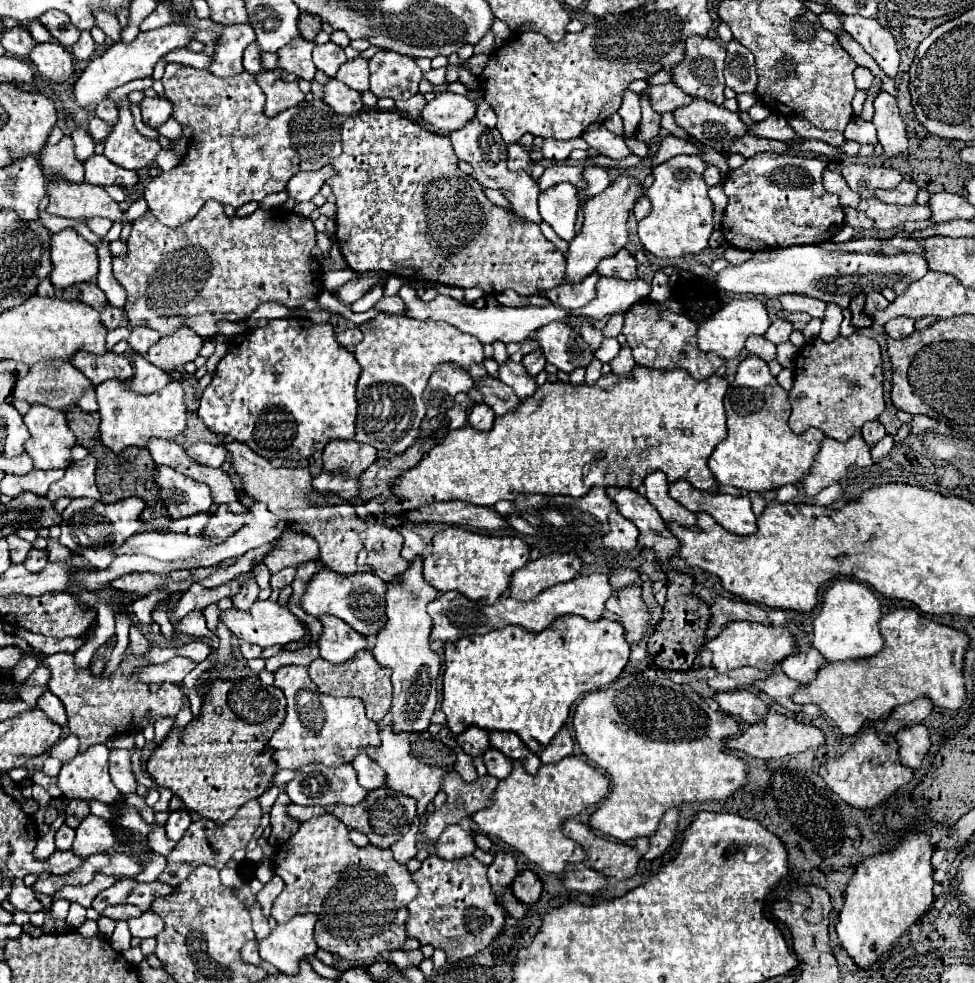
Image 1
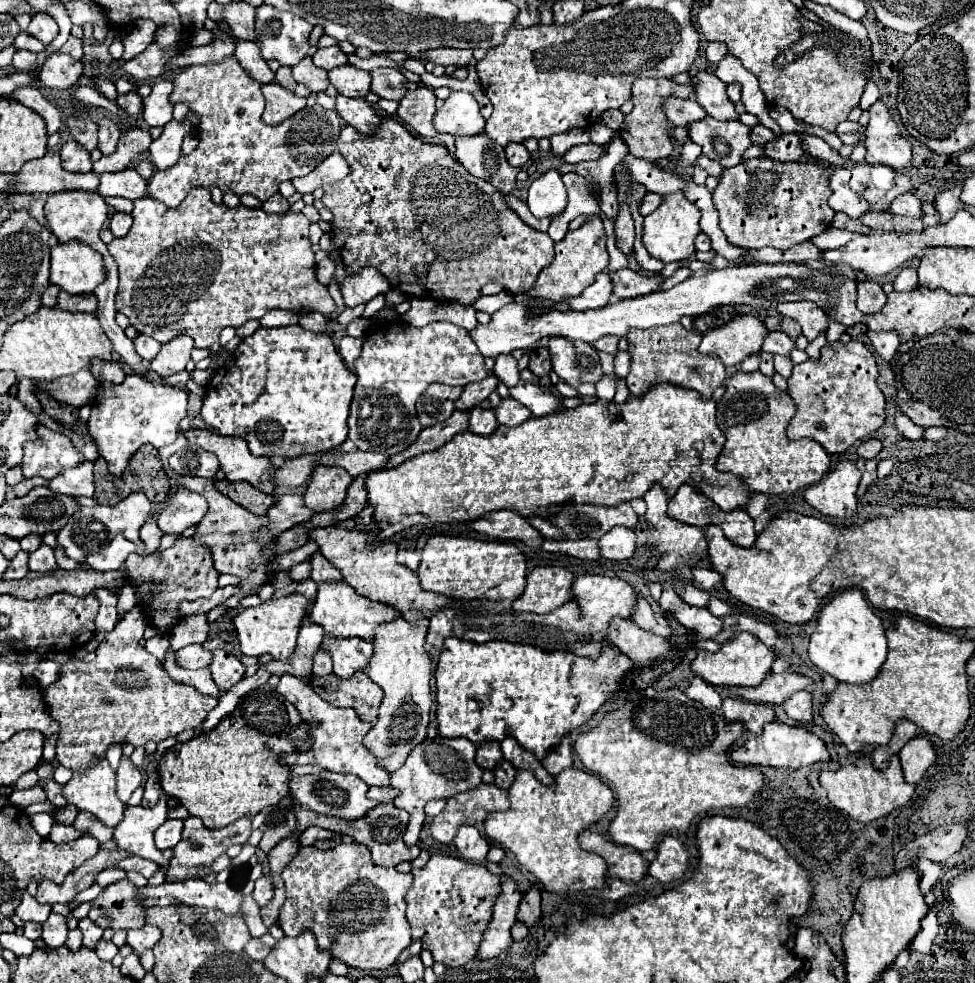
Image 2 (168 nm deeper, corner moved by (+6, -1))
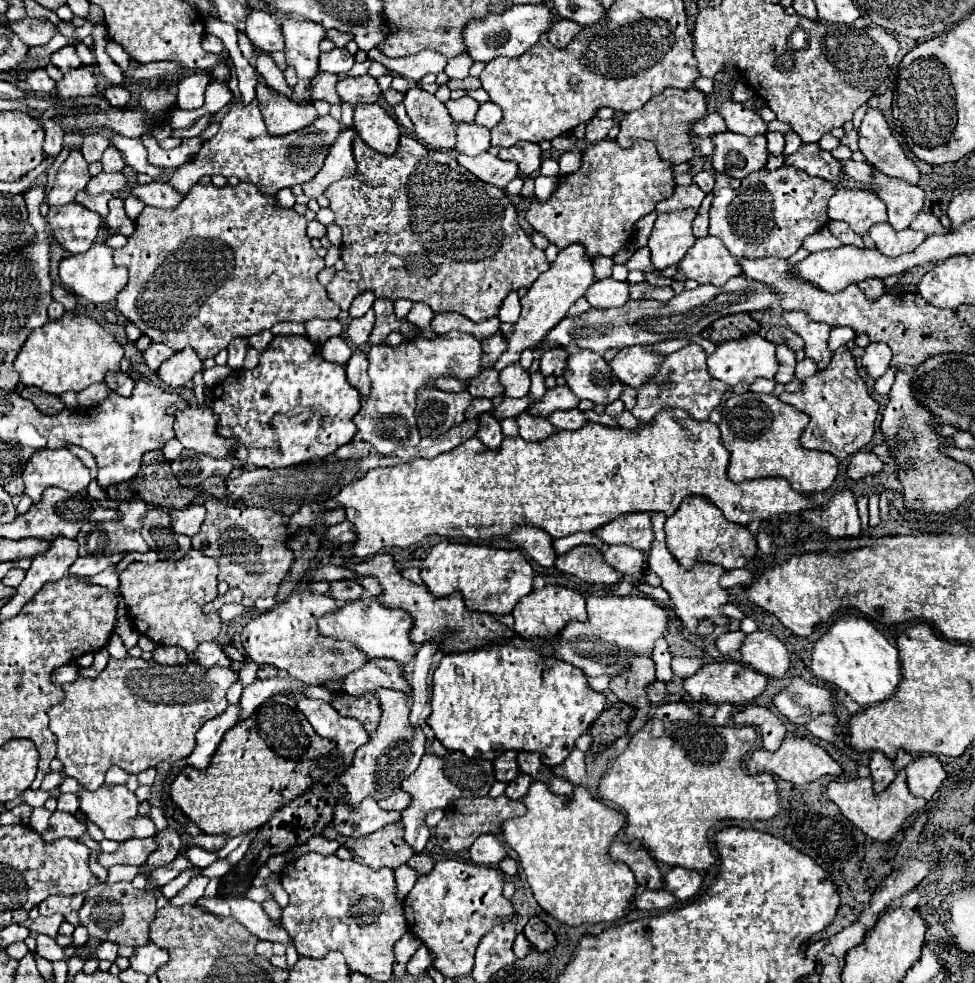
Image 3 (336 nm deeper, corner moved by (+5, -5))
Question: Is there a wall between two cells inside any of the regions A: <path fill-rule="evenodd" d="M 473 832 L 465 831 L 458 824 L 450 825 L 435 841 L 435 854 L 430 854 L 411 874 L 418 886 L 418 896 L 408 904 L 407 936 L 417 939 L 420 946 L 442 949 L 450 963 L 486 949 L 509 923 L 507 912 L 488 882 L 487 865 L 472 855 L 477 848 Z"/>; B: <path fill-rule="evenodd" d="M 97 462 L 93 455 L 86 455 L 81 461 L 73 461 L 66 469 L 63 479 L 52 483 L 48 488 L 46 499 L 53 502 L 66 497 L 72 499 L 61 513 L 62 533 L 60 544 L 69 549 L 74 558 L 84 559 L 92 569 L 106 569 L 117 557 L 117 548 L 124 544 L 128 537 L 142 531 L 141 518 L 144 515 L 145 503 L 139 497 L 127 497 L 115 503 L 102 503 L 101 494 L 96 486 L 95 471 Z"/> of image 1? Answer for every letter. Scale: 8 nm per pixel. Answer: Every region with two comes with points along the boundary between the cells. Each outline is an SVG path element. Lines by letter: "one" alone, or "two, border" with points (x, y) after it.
A: two, border (435, 854), (444, 859), (453, 859), (471, 854)
B: two, border (72, 499), (75, 497), (88, 497), (100, 500)

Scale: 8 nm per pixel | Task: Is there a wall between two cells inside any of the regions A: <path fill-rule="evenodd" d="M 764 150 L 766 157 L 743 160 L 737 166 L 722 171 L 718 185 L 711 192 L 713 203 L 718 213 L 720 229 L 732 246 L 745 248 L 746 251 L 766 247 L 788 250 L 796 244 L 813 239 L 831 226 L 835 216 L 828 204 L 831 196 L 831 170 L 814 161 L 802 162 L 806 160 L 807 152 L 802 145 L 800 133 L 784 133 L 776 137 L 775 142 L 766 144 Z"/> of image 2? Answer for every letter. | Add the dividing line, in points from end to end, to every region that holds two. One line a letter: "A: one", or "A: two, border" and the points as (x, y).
A: two, border (766, 157), (772, 157), (778, 161), (801, 162)

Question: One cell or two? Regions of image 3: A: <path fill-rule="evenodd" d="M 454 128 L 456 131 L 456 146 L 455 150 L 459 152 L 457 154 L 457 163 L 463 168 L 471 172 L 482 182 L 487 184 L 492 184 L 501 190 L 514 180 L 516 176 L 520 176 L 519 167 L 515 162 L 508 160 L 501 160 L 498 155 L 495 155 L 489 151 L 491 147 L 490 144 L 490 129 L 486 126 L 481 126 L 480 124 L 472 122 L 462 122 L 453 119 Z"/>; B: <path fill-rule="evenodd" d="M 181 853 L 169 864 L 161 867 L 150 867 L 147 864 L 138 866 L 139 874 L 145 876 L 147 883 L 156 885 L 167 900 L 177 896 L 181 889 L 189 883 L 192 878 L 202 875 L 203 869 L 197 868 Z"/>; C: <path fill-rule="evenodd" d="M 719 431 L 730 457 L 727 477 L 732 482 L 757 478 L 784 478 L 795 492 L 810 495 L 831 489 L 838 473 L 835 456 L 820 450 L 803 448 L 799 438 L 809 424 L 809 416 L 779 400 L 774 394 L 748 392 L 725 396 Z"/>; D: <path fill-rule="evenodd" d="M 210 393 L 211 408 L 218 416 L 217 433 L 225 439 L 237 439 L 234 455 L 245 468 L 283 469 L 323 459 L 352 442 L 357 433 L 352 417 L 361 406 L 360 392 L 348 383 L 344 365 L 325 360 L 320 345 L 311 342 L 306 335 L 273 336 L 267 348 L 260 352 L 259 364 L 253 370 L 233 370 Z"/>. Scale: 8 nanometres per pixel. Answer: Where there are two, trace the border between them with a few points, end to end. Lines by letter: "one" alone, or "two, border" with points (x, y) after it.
A: two, border (488, 151), (480, 151), (474, 155), (459, 153)
B: two, border (192, 867), (185, 868), (159, 887)
C: one
D: one

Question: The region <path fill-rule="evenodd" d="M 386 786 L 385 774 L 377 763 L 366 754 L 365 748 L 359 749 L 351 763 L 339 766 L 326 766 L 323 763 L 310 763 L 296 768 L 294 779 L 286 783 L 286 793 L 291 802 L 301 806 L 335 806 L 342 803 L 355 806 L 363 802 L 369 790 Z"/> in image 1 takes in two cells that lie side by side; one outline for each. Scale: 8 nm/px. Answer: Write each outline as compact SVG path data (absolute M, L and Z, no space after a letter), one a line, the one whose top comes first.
M365 748L359 749L351 764L356 771L358 783L365 790L375 790L386 786L383 769L368 757Z
M310 763L296 768L294 779L286 783L286 793L291 802L301 806L335 806L342 803L355 806L363 802L369 790L361 787L356 771L351 763L341 763L339 766L326 766L323 763Z

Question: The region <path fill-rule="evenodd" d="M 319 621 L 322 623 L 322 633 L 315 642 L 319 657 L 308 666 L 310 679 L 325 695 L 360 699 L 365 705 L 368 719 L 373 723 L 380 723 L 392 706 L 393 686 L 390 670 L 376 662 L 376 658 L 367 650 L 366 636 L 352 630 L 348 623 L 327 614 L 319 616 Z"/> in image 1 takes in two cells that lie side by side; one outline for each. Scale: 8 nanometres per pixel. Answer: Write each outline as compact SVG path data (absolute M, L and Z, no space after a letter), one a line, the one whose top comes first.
M321 615L322 633L315 646L319 649L319 657L329 663L344 663L354 657L357 651L367 650L366 636L352 630L348 623L333 615Z
M361 650L354 657L344 663L329 663L318 657L308 666L310 679L316 683L320 692L332 697L356 697L363 701L365 713L373 723L380 723L384 716L391 711L393 699L393 686L391 672L387 667L382 667L372 653Z

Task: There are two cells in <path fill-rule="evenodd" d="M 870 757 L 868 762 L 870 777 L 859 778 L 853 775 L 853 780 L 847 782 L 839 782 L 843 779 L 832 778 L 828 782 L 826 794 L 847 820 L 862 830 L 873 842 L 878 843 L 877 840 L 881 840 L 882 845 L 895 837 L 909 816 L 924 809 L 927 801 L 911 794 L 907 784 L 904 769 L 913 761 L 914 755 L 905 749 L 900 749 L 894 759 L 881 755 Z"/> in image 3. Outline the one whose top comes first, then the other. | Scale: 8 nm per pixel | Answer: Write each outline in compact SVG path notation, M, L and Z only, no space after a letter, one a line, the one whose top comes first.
M900 749L894 759L887 758L881 755L871 755L868 766L870 769L870 777L873 783L875 793L885 790L889 784L895 779L895 775L905 769L914 759L907 750Z
M904 769L895 775L895 779L888 788L878 793L875 793L875 789L873 789L871 777L859 778L853 775L853 780L839 782L842 780L832 778L828 782L826 789L828 798L839 807L841 814L856 828L862 830L875 843L878 843L877 840L881 840L881 845L893 839L905 820L924 809L927 804L924 798L911 794Z

